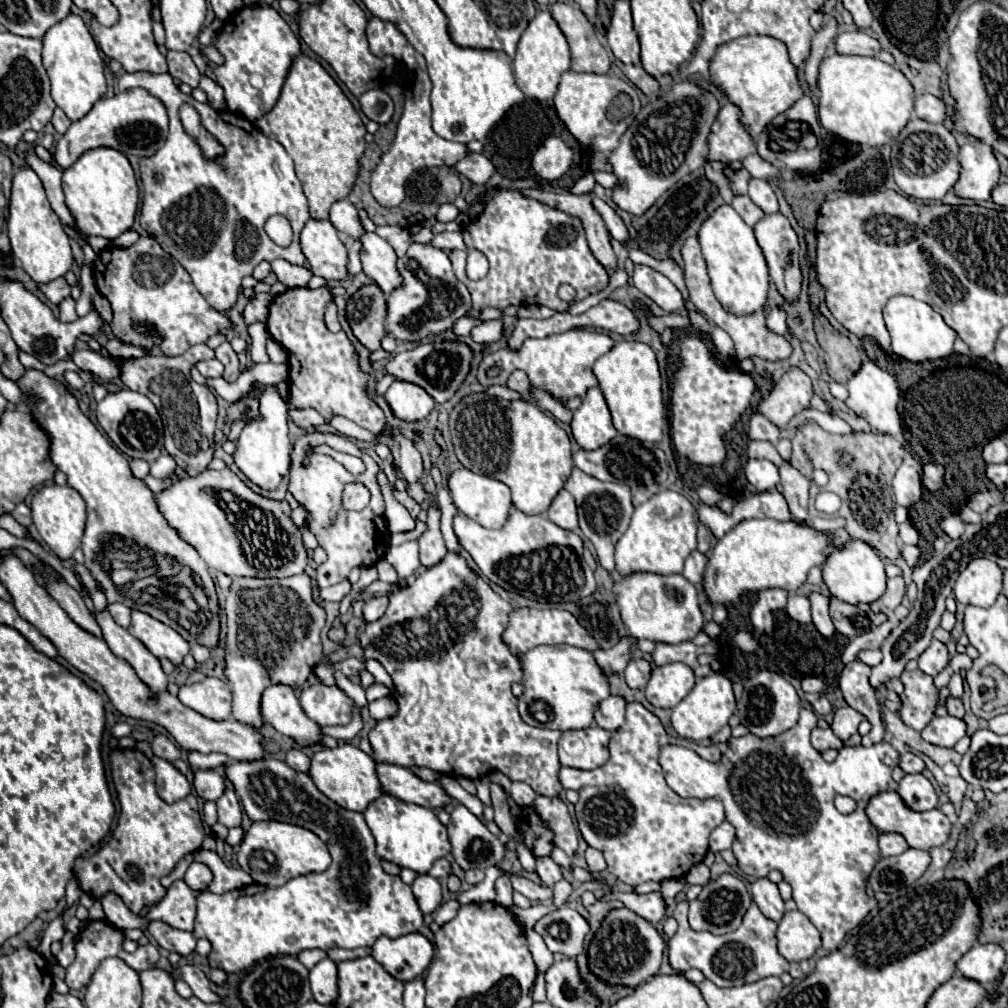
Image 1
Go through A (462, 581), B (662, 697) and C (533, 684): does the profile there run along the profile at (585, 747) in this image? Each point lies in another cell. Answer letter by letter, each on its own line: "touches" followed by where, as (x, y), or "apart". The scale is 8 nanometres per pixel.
A: touches (557, 750)
B: apart
C: touches (577, 729)

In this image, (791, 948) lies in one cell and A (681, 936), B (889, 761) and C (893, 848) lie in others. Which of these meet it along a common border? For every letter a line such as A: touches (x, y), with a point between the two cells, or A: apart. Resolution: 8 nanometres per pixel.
A: touches (777, 946)
B: touches (813, 925)
C: apart

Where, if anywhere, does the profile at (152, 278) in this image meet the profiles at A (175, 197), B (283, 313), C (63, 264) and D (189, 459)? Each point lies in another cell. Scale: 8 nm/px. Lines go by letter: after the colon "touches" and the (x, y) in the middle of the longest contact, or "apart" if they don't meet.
A: touches (187, 273)
B: apart
C: apart
D: touches (185, 350)

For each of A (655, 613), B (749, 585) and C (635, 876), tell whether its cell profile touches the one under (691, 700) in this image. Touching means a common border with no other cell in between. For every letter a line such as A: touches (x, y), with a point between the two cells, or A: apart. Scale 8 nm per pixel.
A: apart
B: apart
C: touches (692, 739)

